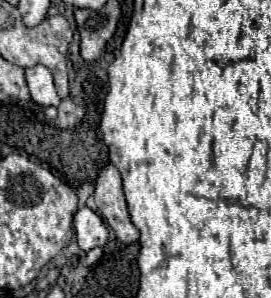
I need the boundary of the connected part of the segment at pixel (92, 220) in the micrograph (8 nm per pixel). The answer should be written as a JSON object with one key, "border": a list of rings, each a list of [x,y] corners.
{"border":[[[87,206],[79,208],[75,214],[75,230],[77,230],[77,244],[83,252],[89,252],[95,246],[105,246],[109,232],[105,222]]]}

